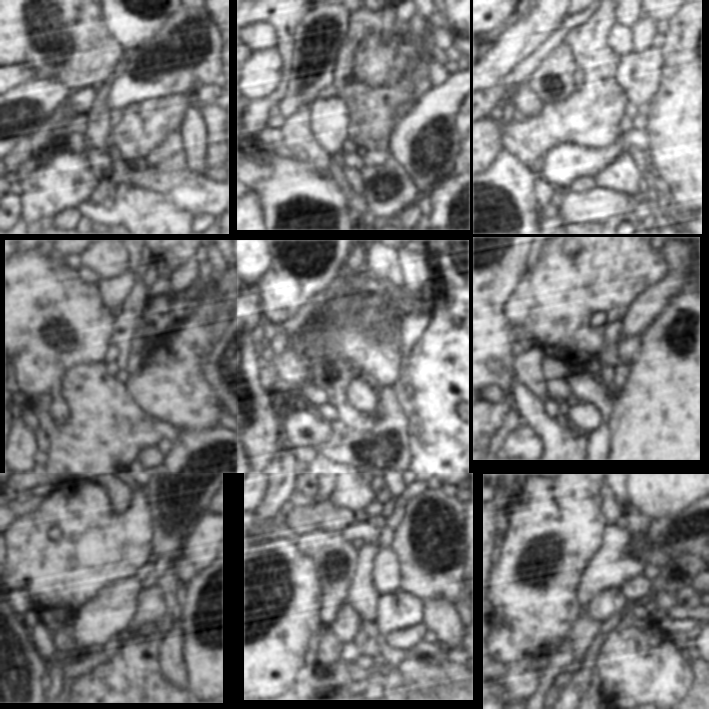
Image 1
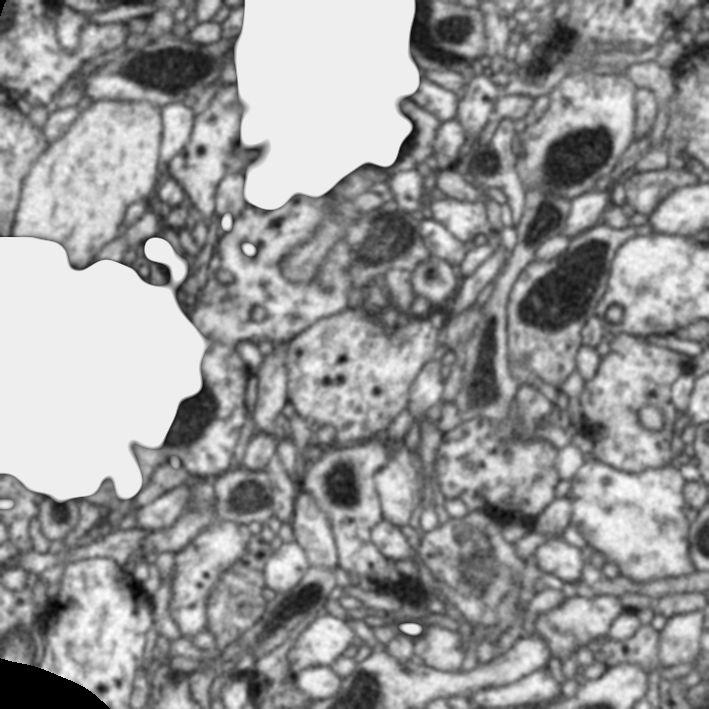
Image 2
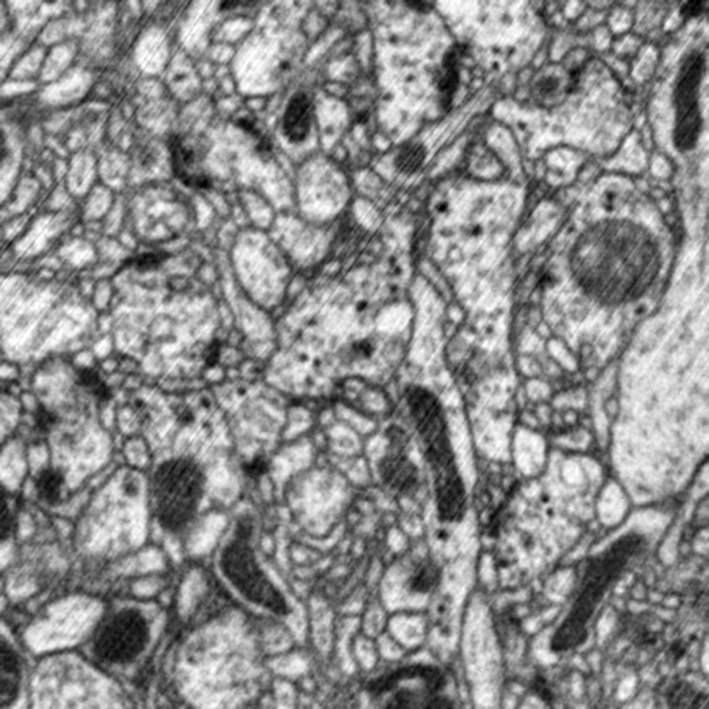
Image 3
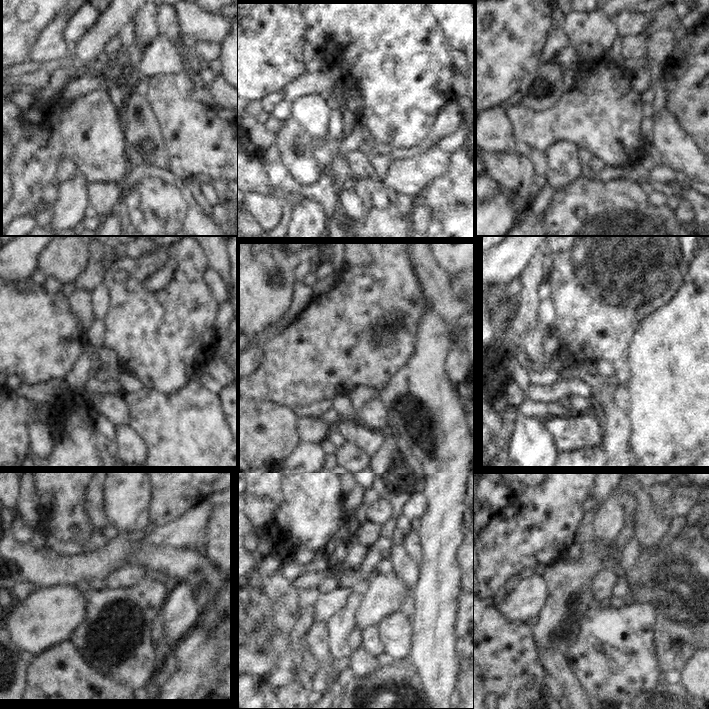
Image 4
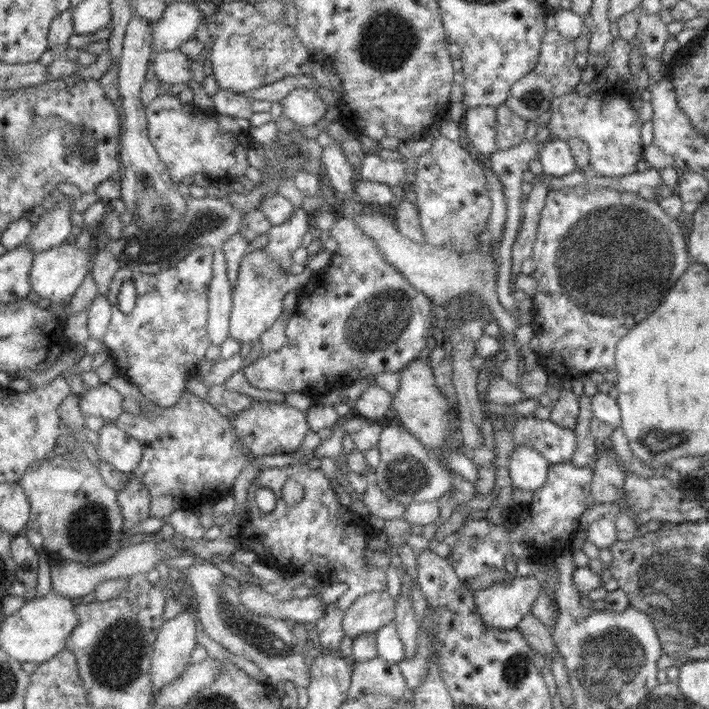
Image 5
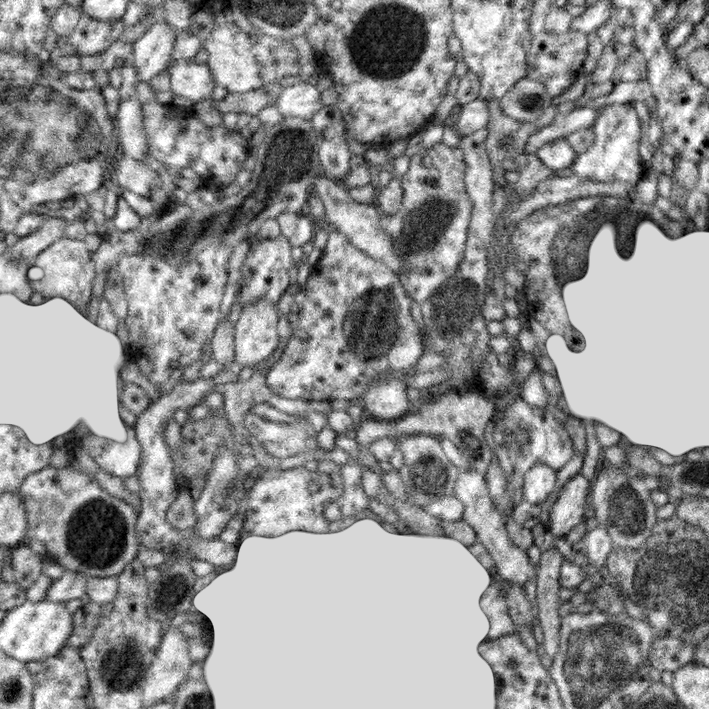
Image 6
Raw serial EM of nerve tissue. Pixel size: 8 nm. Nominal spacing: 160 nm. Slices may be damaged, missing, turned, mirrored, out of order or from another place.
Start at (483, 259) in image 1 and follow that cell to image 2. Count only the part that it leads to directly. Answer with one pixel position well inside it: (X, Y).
(190, 412)

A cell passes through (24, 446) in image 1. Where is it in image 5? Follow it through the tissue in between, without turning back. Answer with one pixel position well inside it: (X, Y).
(11, 508)

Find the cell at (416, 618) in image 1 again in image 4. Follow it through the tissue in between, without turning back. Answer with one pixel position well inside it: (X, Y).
(395, 630)

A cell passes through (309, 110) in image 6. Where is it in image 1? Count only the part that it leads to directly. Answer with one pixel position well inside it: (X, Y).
(330, 118)

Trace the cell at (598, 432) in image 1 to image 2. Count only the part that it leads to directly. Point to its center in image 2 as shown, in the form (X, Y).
(178, 119)

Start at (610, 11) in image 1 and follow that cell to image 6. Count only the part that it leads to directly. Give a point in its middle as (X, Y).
(614, 157)

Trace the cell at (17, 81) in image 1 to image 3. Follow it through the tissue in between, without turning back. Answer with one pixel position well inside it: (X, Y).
(60, 58)

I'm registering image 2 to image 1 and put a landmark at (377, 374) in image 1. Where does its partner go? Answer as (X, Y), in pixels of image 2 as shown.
(344, 324)

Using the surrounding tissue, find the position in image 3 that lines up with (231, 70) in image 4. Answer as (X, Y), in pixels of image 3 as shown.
(232, 69)

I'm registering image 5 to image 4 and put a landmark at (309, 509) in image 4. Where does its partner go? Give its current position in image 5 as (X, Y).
(307, 510)

